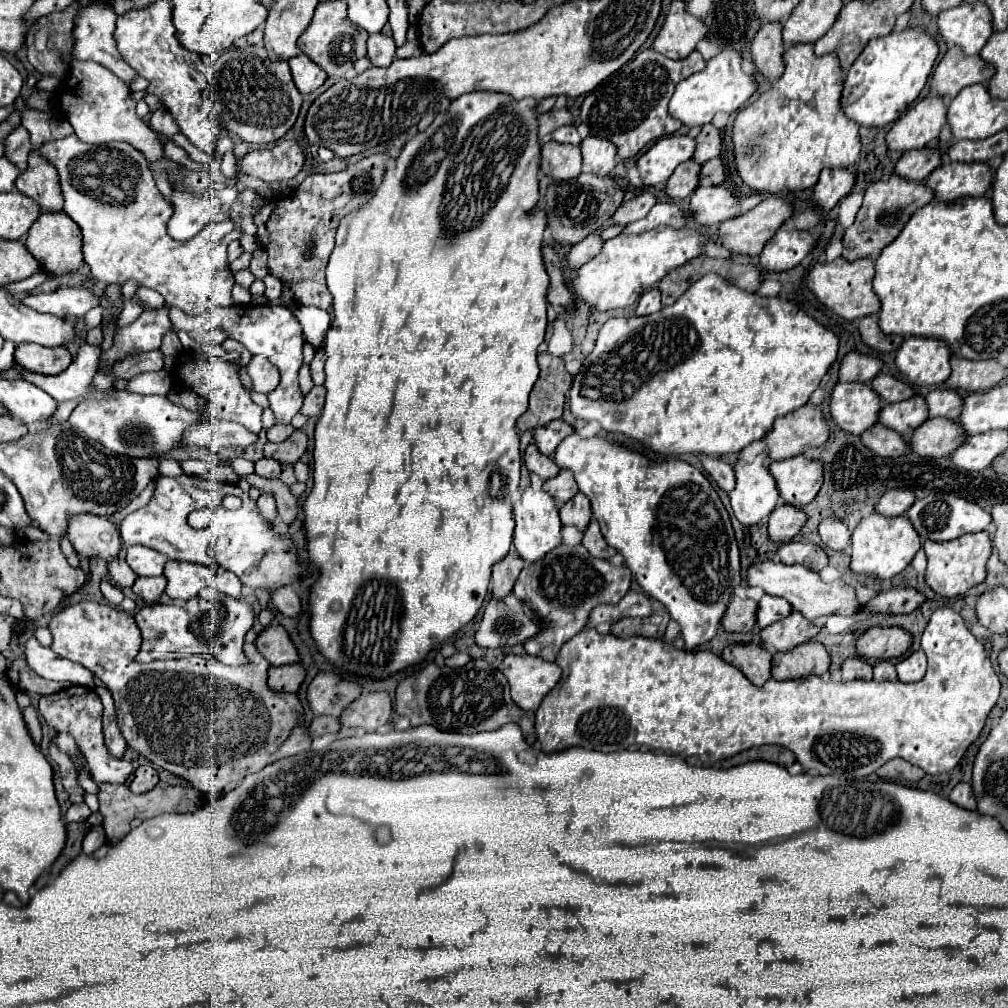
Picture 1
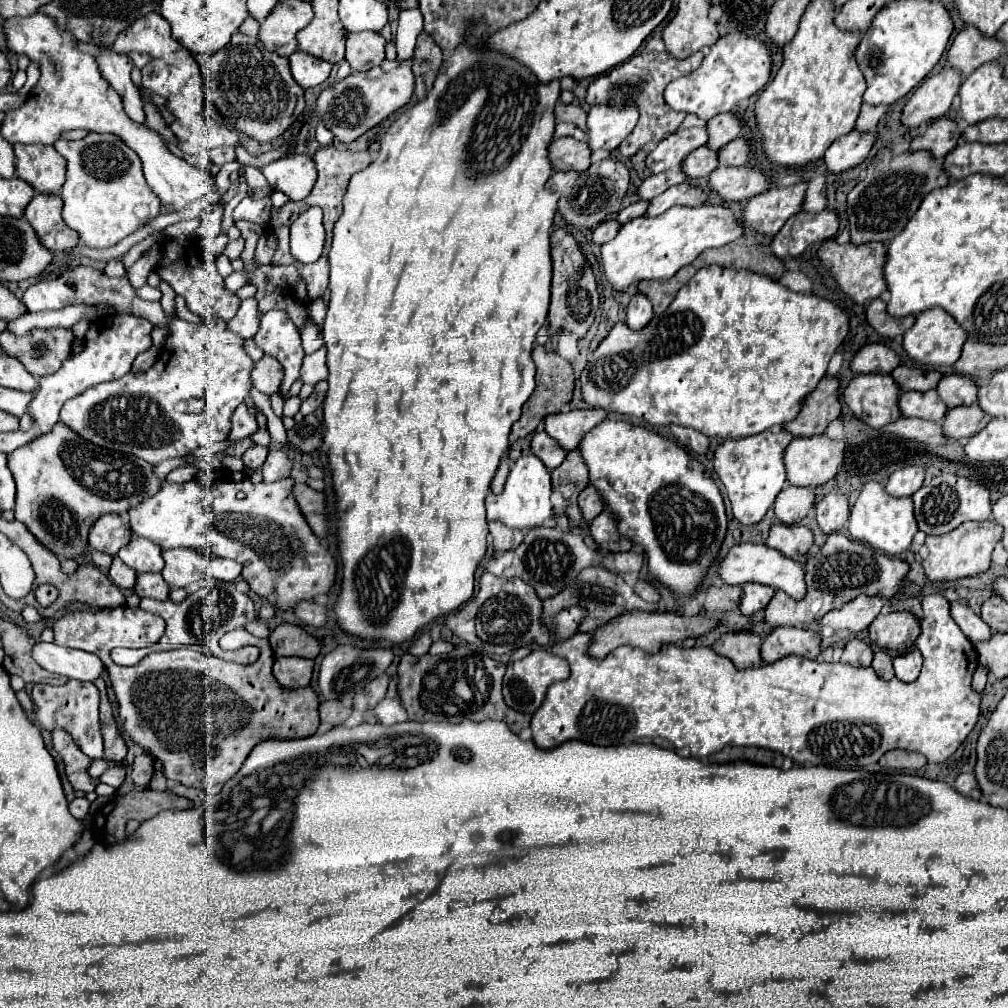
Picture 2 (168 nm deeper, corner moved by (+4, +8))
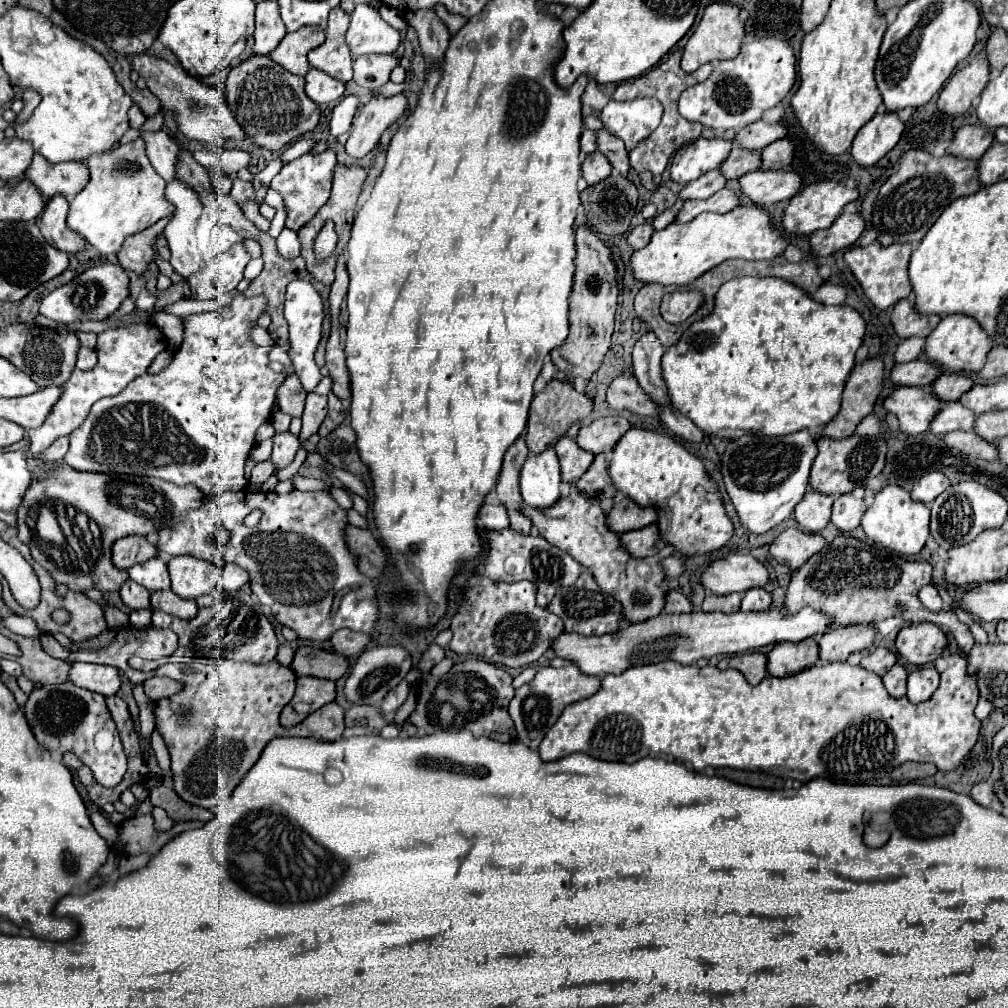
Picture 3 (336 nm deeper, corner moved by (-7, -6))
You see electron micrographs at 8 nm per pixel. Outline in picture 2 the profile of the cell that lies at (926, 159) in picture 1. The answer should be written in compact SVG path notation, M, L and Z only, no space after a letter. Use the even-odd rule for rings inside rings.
M943 116L935 120L921 136L911 142L911 150L931 150L937 160L945 158L961 140L961 130L955 120Z

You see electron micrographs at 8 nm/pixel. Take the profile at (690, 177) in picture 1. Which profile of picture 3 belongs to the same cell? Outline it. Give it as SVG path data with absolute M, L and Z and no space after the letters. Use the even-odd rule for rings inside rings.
M734 146L732 152L728 154L728 158L720 164L720 172L724 174L726 180L736 180L742 174L758 170L758 166L760 166L760 154Z

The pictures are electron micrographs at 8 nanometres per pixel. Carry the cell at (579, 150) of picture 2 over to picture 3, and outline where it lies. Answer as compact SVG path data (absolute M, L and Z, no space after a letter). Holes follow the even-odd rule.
M592 152L584 158L582 162L582 176L588 184L596 184L596 182L602 182L610 176L612 172L612 166L608 162L606 156L602 156L600 152Z

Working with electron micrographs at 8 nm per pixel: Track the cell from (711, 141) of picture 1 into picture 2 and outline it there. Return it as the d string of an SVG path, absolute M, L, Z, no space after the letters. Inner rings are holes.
M725 112L725 114L713 116L709 120L707 128L709 128L709 142L707 142L707 146L711 150L719 150L721 146L729 144L731 140L735 140L741 134L743 122L741 122L741 118L737 114Z

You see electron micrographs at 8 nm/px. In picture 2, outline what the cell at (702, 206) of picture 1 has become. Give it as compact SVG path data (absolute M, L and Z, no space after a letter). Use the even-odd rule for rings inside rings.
M719 166L709 176L709 186L725 202L745 202L769 188L763 172L749 166Z

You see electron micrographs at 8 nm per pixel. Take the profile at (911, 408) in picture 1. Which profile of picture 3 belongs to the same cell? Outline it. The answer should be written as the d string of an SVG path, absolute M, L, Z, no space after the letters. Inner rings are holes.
M946 402L946 406L942 406L930 420L930 432L938 436L948 434L952 430L970 430L972 426L974 414L958 402Z

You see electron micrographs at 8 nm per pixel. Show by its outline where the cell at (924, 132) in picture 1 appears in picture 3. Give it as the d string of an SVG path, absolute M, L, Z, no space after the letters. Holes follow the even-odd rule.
M980 54L978 60L958 70L940 90L938 102L936 102L938 112L948 116L962 116L964 112L968 112L968 108L972 106L972 100L982 94L988 78L990 78L988 62L984 54Z

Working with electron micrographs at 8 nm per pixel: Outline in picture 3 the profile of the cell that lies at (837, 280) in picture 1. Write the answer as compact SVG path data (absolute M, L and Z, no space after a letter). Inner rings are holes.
M874 242L870 246L866 246L866 248L852 246L844 254L844 262L850 266L854 278L860 282L860 286L862 286L864 294L868 296L868 300L878 310L888 310L896 302L908 298L910 292L912 292L912 286L910 286L910 280L908 280L910 254L912 254L910 244L894 244L894 246L888 246L888 248L882 248L880 244Z

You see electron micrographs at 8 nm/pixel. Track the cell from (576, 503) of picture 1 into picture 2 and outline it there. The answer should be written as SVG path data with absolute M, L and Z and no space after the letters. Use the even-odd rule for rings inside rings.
M587 486L579 494L579 508L583 510L583 516L591 522L593 518L597 518L597 514L601 514L601 510L605 508L605 502L601 502L601 496L593 486Z

